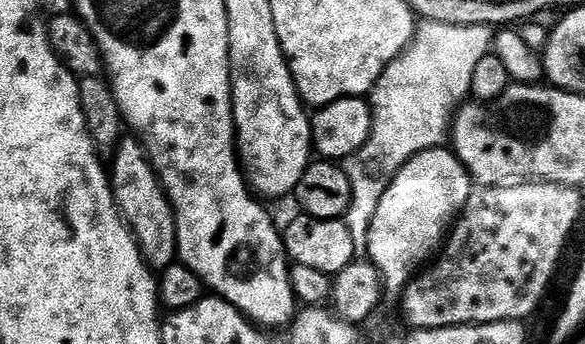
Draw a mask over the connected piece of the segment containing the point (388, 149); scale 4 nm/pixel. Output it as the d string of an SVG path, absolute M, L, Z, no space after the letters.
M422 22L413 34L408 49L379 77L371 92L373 128L367 145L343 161L351 181L351 205L343 222L351 229L358 256L369 253L369 234L379 201L391 181L415 157L424 151L442 146L450 138L453 116L471 95L471 77L479 61L495 47L495 31L490 24L451 25Z

